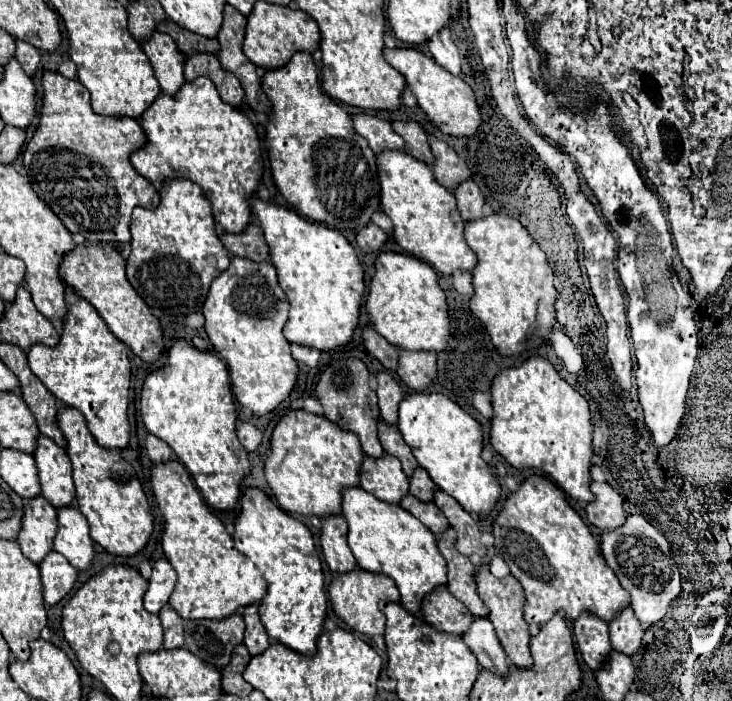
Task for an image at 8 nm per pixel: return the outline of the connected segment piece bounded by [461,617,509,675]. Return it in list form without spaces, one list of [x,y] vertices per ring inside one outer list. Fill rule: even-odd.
[[[473,617],[469,629],[461,635],[461,641],[471,649],[481,667],[499,675],[507,675],[507,655],[487,617]]]

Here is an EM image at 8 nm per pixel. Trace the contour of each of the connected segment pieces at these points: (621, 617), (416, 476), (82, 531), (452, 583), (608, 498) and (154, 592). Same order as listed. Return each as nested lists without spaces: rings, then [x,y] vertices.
[[[623,607],[609,621],[609,635],[611,635],[613,649],[617,649],[617,651],[621,651],[625,655],[633,655],[641,645],[643,627],[637,621],[637,617],[633,615],[633,611],[629,607]]]
[[[417,467],[417,471],[413,471],[413,475],[409,477],[409,493],[421,501],[431,501],[433,489],[435,489],[435,483],[429,479],[427,471],[423,467]]]
[[[77,507],[57,509],[57,535],[53,549],[61,553],[73,567],[87,569],[93,559],[93,541],[89,537],[89,525]]]
[[[449,527],[437,539],[437,547],[447,561],[447,589],[453,597],[457,597],[473,615],[487,615],[487,607],[477,595],[477,587],[473,581],[473,563],[469,557],[461,555],[453,547],[455,531]]]
[[[591,481],[589,487],[591,487],[591,493],[595,495],[595,499],[591,503],[587,503],[587,507],[585,507],[587,519],[603,531],[619,527],[625,521],[623,497],[609,483]]]
[[[157,559],[153,563],[153,573],[149,579],[149,589],[145,593],[145,609],[151,613],[159,613],[159,609],[169,601],[169,595],[175,587],[177,573],[173,571],[167,559]]]

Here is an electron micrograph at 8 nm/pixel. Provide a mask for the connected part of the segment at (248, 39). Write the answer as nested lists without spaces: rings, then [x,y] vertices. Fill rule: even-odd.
[[[257,1],[251,15],[247,15],[243,53],[259,67],[277,69],[289,61],[295,51],[315,51],[319,43],[319,27],[305,11],[291,9],[287,5],[273,5],[267,1]]]

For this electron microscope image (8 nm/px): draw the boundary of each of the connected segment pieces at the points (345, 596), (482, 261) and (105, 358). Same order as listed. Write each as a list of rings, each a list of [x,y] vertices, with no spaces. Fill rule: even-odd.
[[[361,567],[347,571],[343,575],[333,577],[329,585],[329,599],[333,611],[355,631],[365,633],[369,637],[385,631],[385,615],[379,611],[379,601],[399,601],[399,591],[391,577],[383,573],[369,573]]]
[[[493,213],[465,223],[465,239],[477,255],[477,265],[471,271],[475,293],[469,307],[483,321],[493,345],[503,355],[515,355],[521,353],[529,345],[529,341],[539,343],[547,339],[547,333],[555,327],[553,303],[557,299],[557,291],[553,285],[553,269],[549,267],[545,253],[539,249],[527,229],[517,219],[505,213]]]
[[[77,299],[67,305],[67,313],[63,317],[61,339],[55,347],[45,347],[43,343],[31,345],[27,351],[27,361],[31,371],[43,381],[43,385],[65,405],[79,409],[85,415],[87,427],[91,435],[97,439],[101,447],[117,447],[123,449],[129,441],[129,421],[127,421],[127,405],[129,405],[129,377],[131,363],[127,357],[127,345],[113,337],[105,325],[105,321],[97,315],[97,311],[85,299]]]

